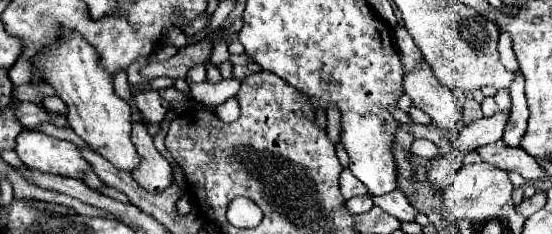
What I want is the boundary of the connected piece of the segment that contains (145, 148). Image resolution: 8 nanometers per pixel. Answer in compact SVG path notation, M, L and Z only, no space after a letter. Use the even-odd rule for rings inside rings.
M143 122L133 124L131 142L141 156L141 164L131 172L133 180L149 194L161 194L167 186L173 184L171 164L157 152L157 148L153 146L153 138L147 134Z

